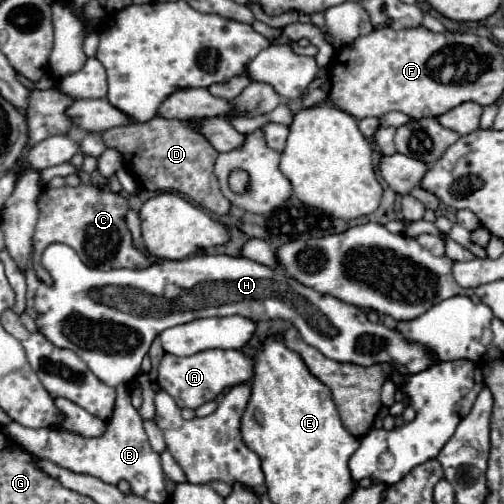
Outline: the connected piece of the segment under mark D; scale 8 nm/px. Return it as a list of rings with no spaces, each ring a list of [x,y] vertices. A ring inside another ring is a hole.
[[[153,117],[147,123],[131,123],[103,131],[103,141],[107,147],[115,147],[123,153],[127,171],[141,187],[155,193],[177,191],[207,211],[213,211],[217,215],[229,213],[229,201],[221,195],[217,177],[213,175],[213,159],[217,157],[217,151],[203,135],[197,135],[197,131],[193,131],[193,125],[189,121]]]

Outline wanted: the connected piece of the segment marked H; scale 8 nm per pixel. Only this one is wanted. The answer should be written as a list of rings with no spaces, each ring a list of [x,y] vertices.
[[[53,243],[43,253],[43,267],[51,273],[53,285],[45,285],[33,269],[27,269],[27,313],[33,317],[39,333],[43,333],[55,347],[75,351],[87,367],[107,385],[117,387],[119,383],[129,383],[137,377],[143,357],[149,353],[153,331],[165,331],[169,327],[213,317],[213,315],[243,315],[251,321],[263,319],[287,319],[301,333],[305,343],[319,349],[325,357],[341,363],[355,363],[361,367],[371,367],[377,363],[389,363],[397,373],[413,375],[421,373],[439,363],[437,355],[431,353],[425,345],[409,341],[397,329],[389,329],[381,323],[371,323],[367,315],[349,303],[343,303],[337,297],[323,295],[311,287],[301,285],[293,277],[285,275],[281,269],[265,267],[257,261],[245,257],[227,257],[227,255],[195,255],[181,261],[159,261],[145,269],[111,269],[101,271],[87,267],[79,255],[63,243]]]

